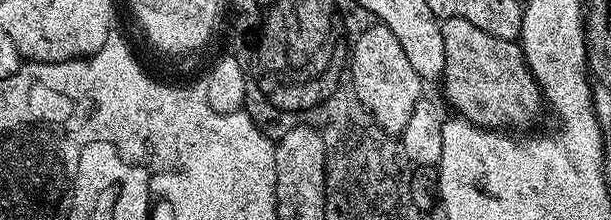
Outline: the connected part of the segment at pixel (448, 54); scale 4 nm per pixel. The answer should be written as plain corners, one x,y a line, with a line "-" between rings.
447,17
440,25
440,48
442,50
442,76
440,78
440,86
446,92
446,101
451,105
453,112
457,116
462,117
465,121
470,121
480,129
497,129
499,131
522,131
530,125
538,117
538,112
544,109
542,99
542,89
536,83
536,79
532,75
532,71
528,67
528,63
522,54
522,47
518,41
509,41
508,39
500,39
496,35
488,35
488,31
480,31
480,27
476,27
472,23
468,23
468,19
456,19
455,17

